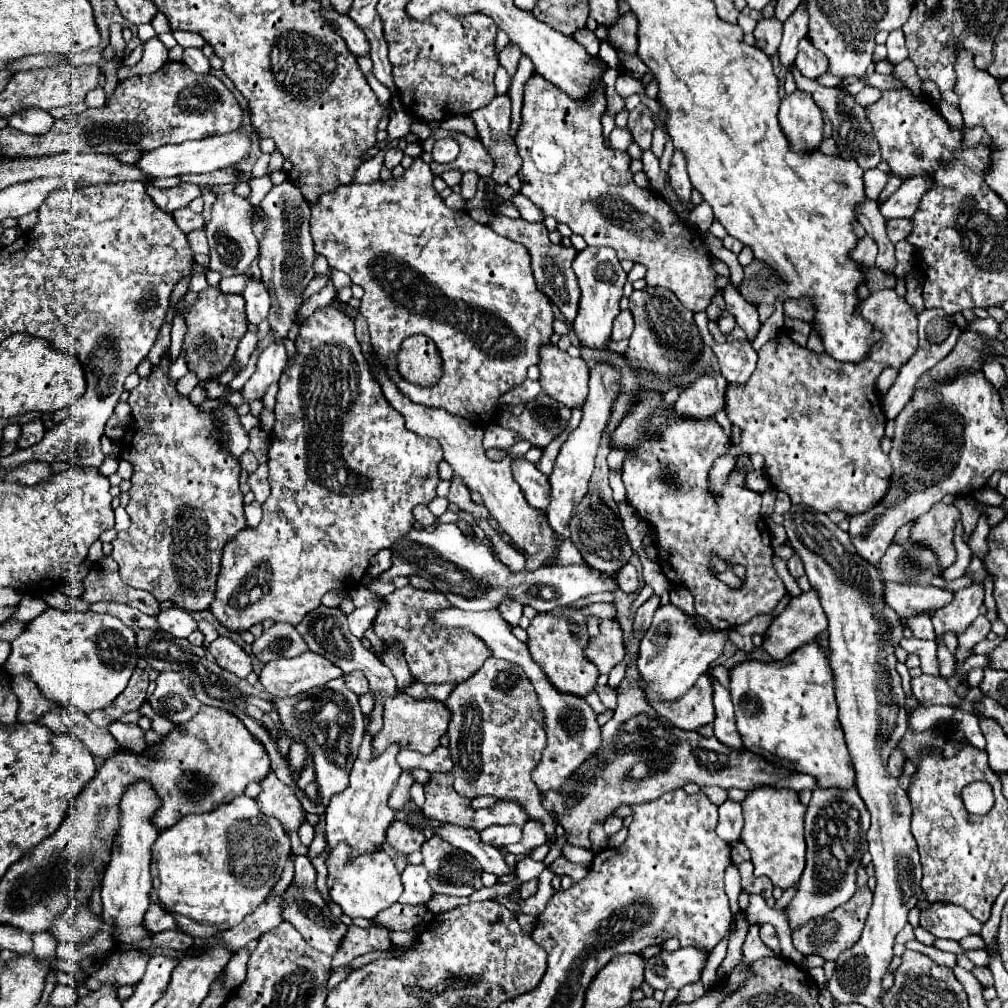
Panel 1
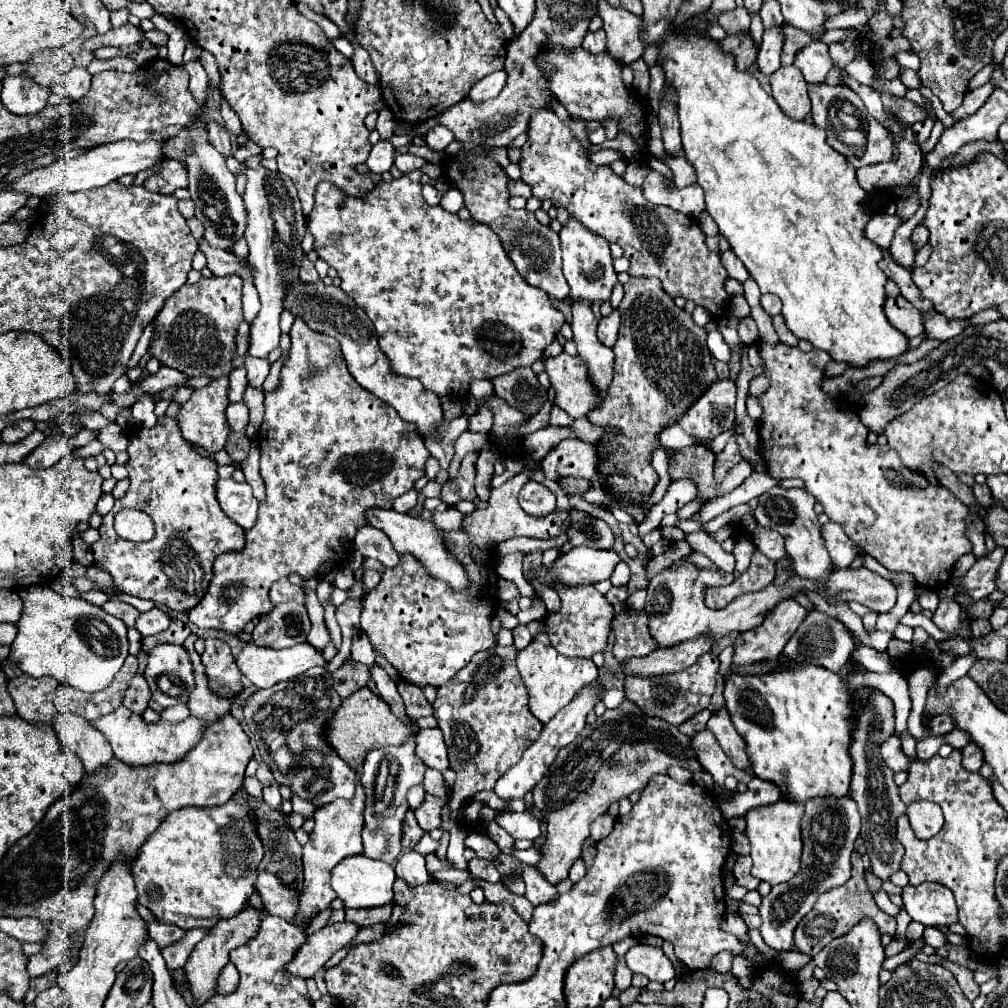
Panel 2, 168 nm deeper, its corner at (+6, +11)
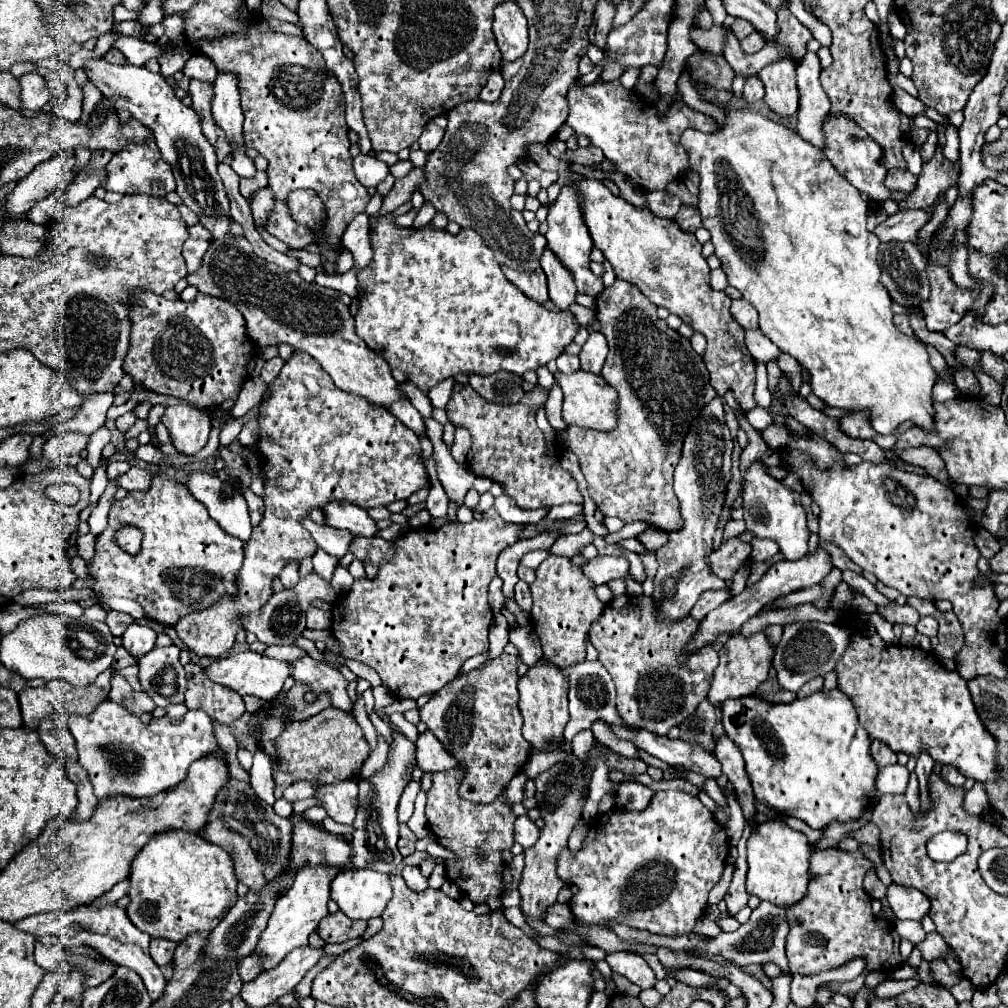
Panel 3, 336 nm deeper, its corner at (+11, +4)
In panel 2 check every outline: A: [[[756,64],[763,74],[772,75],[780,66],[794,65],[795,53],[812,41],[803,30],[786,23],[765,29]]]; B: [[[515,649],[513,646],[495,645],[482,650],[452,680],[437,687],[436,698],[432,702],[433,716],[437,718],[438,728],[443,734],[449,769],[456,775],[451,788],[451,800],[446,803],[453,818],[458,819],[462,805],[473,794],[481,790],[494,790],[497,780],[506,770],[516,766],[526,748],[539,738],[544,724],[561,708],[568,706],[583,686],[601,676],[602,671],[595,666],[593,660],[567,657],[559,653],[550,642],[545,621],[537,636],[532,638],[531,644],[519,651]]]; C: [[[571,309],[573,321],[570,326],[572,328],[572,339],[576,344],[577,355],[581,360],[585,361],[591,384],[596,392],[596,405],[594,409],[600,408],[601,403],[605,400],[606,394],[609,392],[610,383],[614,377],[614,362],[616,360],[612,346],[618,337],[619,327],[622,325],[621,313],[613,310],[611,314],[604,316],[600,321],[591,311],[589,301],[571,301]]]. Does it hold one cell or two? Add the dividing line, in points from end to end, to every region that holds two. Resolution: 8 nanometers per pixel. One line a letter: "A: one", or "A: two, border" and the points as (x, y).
A: two, border (786, 24), (783, 28), (784, 41), (780, 51), (779, 61), (781, 65)
B: two, border (518, 651), (515, 654), (515, 665), (527, 693), (528, 709), (543, 725)
C: two, border (598, 321), (596, 335), (603, 343), (611, 347)

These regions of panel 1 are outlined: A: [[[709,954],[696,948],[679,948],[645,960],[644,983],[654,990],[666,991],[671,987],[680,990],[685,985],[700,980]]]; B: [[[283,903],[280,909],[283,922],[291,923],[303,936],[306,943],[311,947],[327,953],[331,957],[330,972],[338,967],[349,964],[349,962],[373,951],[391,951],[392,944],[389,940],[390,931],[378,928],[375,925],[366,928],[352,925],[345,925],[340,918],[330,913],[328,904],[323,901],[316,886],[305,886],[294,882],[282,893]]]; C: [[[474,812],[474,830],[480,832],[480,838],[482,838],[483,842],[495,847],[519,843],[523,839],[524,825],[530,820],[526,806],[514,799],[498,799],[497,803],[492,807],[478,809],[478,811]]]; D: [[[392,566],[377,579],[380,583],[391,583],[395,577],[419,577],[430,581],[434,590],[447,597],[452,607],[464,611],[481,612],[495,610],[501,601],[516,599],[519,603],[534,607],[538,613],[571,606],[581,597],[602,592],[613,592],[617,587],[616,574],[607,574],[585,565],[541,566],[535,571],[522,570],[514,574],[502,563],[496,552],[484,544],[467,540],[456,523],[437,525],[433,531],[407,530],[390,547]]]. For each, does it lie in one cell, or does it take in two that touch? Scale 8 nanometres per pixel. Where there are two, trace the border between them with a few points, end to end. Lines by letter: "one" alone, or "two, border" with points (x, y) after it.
A: one
B: two, border (348, 926), (337, 948), (329, 954)
C: two, border (523, 826), (514, 823), (495, 823), (480, 832)
D: one

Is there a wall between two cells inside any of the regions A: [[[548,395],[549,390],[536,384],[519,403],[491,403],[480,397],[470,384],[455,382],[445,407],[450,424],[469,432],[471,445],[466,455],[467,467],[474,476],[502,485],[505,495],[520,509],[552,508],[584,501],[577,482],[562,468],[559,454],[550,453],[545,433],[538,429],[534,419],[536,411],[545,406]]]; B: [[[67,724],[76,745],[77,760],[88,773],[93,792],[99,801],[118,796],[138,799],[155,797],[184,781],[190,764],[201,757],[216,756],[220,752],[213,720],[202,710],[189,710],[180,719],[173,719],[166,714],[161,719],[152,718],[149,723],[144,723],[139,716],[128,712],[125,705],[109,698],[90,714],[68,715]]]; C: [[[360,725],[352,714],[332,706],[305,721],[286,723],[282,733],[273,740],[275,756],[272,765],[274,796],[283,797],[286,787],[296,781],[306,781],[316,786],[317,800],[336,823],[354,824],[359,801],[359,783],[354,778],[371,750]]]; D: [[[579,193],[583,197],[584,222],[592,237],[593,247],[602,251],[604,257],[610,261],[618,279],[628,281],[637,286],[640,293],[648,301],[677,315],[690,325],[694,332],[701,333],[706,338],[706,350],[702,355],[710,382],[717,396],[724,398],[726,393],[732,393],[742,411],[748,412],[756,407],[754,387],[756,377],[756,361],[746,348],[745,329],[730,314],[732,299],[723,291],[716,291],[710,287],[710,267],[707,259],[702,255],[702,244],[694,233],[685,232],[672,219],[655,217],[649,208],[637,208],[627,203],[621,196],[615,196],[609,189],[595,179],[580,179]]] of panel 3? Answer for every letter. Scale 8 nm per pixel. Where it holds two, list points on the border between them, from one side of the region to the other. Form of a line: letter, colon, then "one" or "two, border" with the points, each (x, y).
A: one
B: one
C: two, border (354, 778), (338, 782), (315, 784)
D: one

